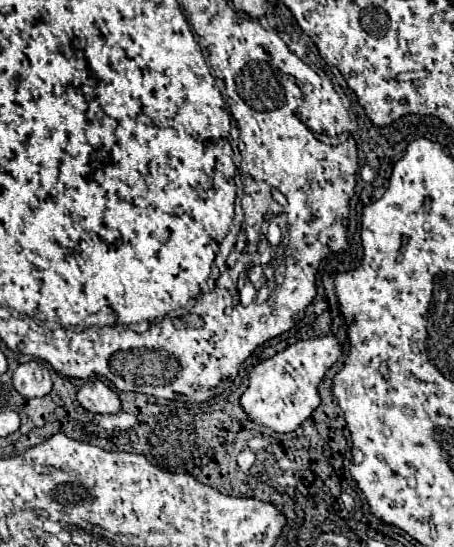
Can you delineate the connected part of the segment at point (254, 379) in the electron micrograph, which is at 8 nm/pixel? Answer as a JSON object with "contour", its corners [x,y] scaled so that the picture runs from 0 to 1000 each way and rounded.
{"contour":[[[707,616],[681,623],[654,623],[597,656],[575,660],[548,682],[548,707],[531,722],[531,744],[540,759],[610,792],[650,788],[698,744],[703,744],[703,700],[720,675],[751,653],[751,627],[742,616]]]}

